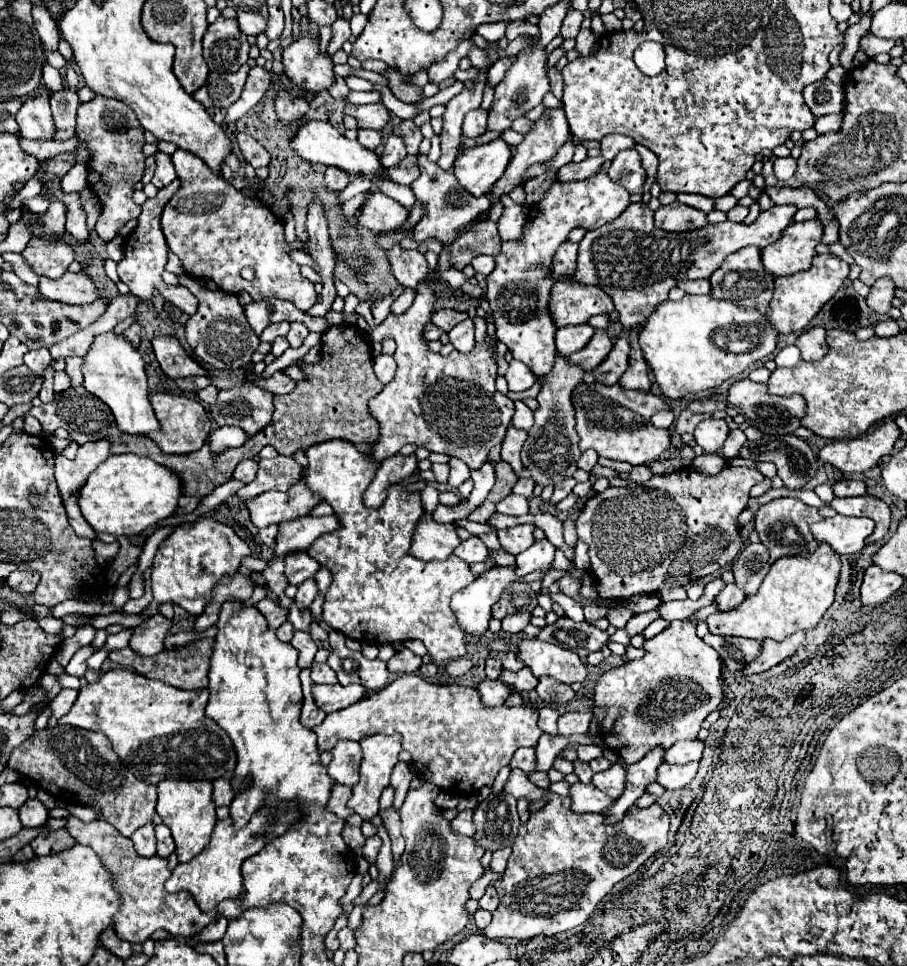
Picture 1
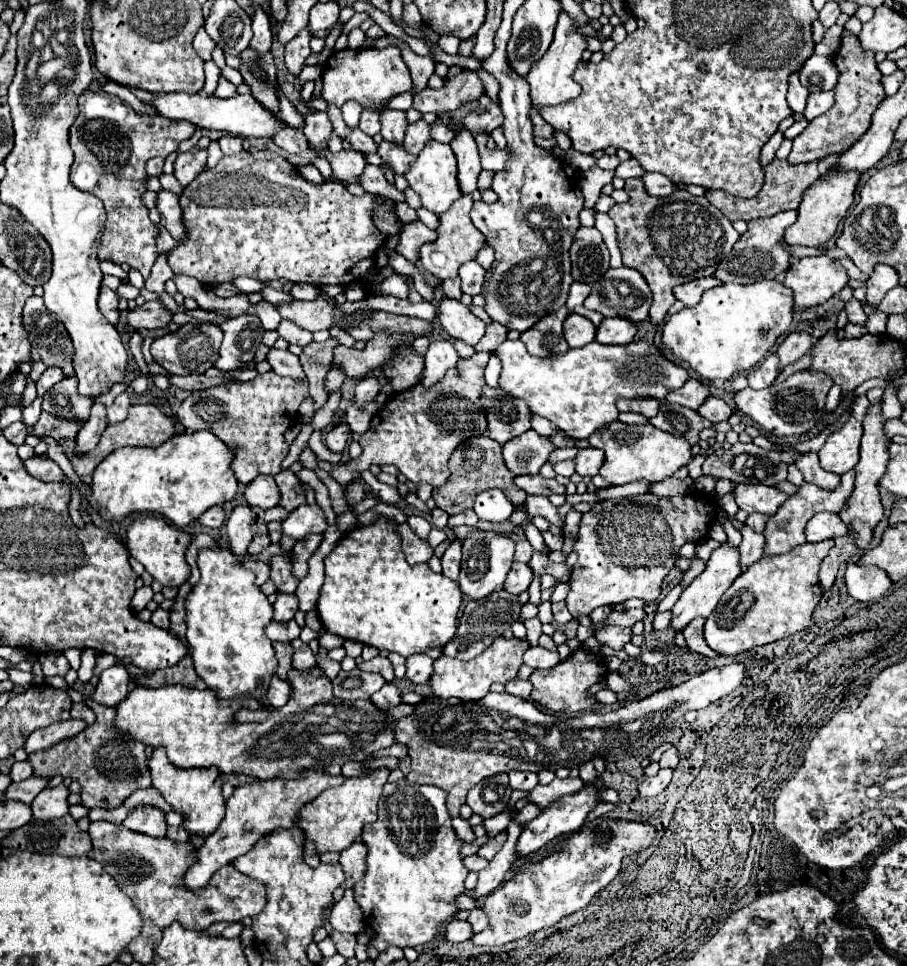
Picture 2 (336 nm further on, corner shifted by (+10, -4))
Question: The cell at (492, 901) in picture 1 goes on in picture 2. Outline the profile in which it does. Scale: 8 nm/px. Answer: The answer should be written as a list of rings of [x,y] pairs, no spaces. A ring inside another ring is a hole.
[[[477,907],[477,909],[473,909],[471,911],[471,915],[469,915],[469,919],[467,919],[471,925],[473,925],[473,931],[475,933],[479,933],[479,931],[483,931],[487,925],[489,925],[489,919],[487,919],[487,913],[481,909],[481,907]]]

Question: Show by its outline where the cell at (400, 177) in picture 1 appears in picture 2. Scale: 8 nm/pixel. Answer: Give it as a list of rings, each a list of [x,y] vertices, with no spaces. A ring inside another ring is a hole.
[[[385,141],[379,143],[377,153],[381,155],[383,163],[389,165],[389,167],[393,169],[395,175],[405,175],[407,169],[409,169],[409,165],[415,161],[415,157],[409,155],[403,147],[399,147],[399,145],[391,145],[391,143],[385,143]]]

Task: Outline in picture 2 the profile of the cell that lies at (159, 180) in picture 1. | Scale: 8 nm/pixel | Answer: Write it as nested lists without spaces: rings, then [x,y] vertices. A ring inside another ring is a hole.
[[[161,189],[157,193],[157,205],[155,209],[161,215],[161,225],[173,235],[173,239],[185,239],[185,227],[181,223],[181,207],[179,197],[171,191]]]

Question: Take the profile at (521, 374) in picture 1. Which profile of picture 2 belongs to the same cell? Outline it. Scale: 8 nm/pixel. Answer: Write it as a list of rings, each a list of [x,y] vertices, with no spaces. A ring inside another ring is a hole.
[[[503,341],[495,353],[501,361],[499,387],[513,399],[521,399],[527,407],[553,421],[573,439],[587,439],[595,429],[617,419],[617,397],[653,395],[665,399],[665,395],[687,381],[687,371],[669,363],[655,345],[645,341],[633,341],[629,345],[601,345],[591,341],[581,349],[569,349],[561,357],[537,359],[531,357],[525,345],[517,341]]]

